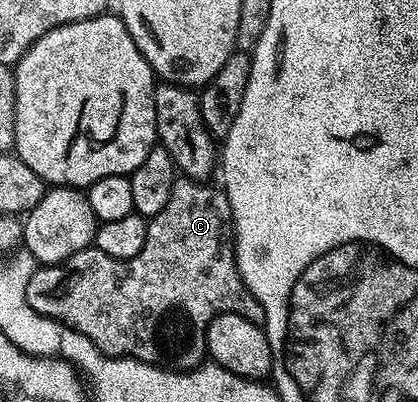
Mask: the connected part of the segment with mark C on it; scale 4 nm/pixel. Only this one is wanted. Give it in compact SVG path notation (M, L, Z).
M179 175L176 176L173 183L173 195L169 199L169 203L165 203L165 211L161 211L156 217L148 220L145 247L141 247L141 251L137 251L137 255L133 255L133 259L128 261L113 259L109 255L105 255L105 251L94 247L77 251L77 255L65 259L59 265L45 265L36 268L29 279L27 302L33 311L37 311L46 317L52 317L55 321L61 322L62 325L68 325L69 328L75 329L81 335L88 337L102 353L108 353L111 357L135 357L137 360L150 365L163 365L166 362L172 369L191 369L204 360L207 328L211 320L219 313L236 313L258 325L263 325L265 322L265 311L261 307L261 303L250 293L247 284L244 283L239 274L237 259L235 258L234 239L235 220L233 219L233 211L227 194L223 192L222 188L215 186L214 189L211 183L192 181L189 177Z

